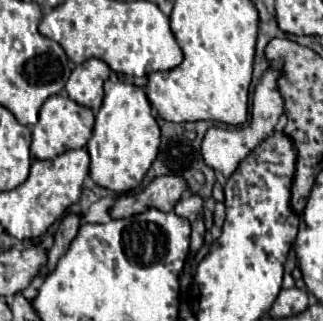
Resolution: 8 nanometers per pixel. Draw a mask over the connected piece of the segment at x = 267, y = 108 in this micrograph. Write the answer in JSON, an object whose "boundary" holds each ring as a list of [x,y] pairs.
{"boundary":[[[270,67],[260,85],[256,85],[256,91],[253,93],[253,107],[250,123],[236,127],[236,129],[222,129],[222,127],[210,127],[204,135],[202,141],[202,157],[206,161],[208,167],[212,167],[214,171],[220,171],[224,177],[230,177],[234,173],[234,169],[238,167],[238,163],[252,151],[256,149],[266,137],[270,137],[270,133],[274,131],[274,125],[278,123],[278,117],[284,111],[284,101],[278,93],[276,87],[276,79],[278,79],[278,69]]]}

